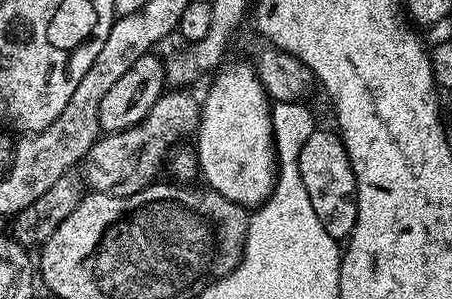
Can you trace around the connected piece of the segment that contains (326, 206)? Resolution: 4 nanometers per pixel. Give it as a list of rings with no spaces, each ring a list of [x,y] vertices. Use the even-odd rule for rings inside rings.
[[[316,130],[304,147],[300,150],[300,179],[308,189],[308,198],[312,202],[312,210],[316,210],[316,218],[332,238],[345,241],[356,226],[358,213],[358,187],[346,147],[342,145],[342,137],[337,131],[322,132]]]

